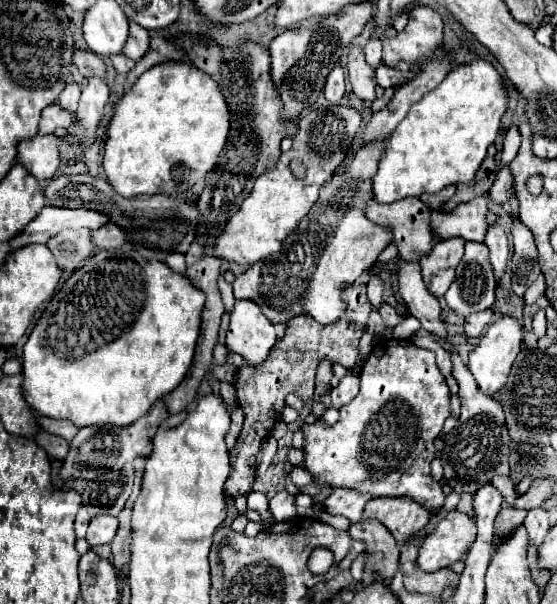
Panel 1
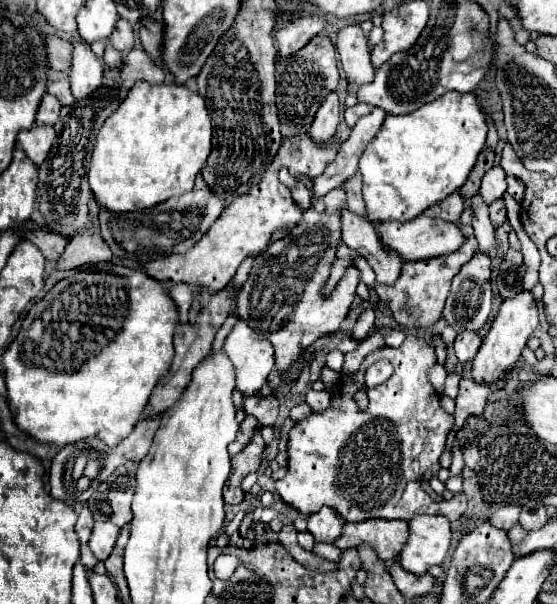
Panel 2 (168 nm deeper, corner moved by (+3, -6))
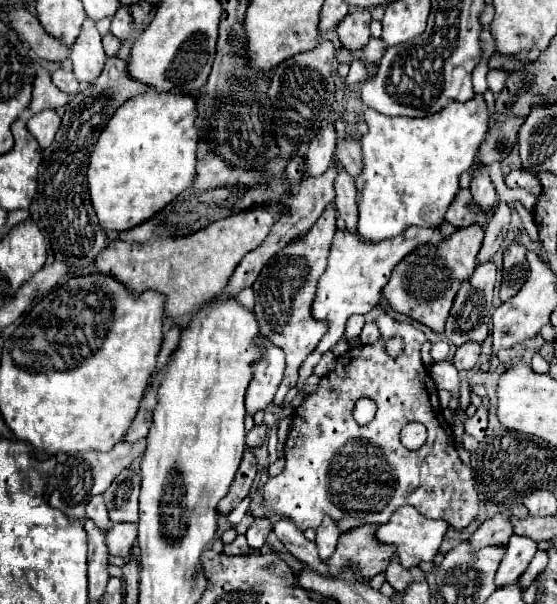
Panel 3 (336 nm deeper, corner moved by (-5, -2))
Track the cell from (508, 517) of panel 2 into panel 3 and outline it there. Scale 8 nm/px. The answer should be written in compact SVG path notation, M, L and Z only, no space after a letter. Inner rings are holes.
M496 514L492 518L488 518L486 522L482 522L478 526L478 530L470 536L474 548L482 548L482 546L492 546L492 544L508 544L508 538L514 534L514 526L512 526L512 516L510 514Z

